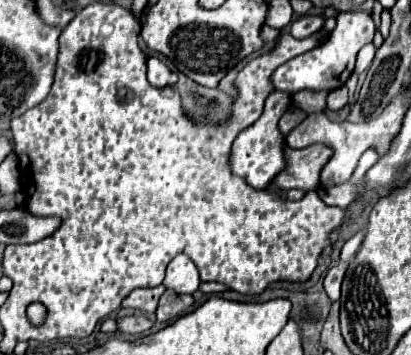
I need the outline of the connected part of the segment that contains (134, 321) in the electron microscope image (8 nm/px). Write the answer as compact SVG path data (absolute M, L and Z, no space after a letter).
M133 314L133 316L125 316L125 318L117 318L117 332L123 336L129 334L141 334L145 330L149 330L153 326L153 322L149 322L143 314Z

